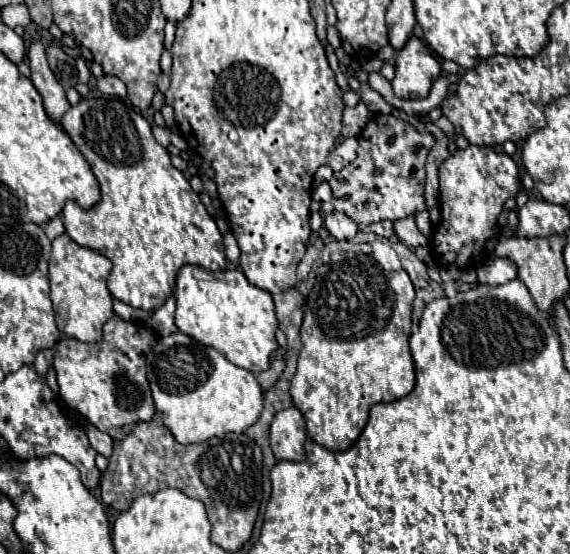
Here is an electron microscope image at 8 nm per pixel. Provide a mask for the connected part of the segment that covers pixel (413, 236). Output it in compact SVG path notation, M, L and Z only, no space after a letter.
M405 217L403 221L397 221L395 223L395 233L409 247L419 247L419 245L427 243L427 239L417 231L415 217Z

